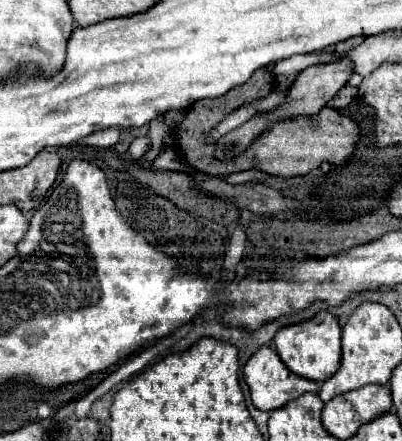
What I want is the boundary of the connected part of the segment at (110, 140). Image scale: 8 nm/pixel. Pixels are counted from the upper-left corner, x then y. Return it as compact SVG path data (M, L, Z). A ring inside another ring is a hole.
M117 127L101 129L101 131L95 131L93 135L85 137L85 143L87 143L87 145L91 145L91 147L99 147L99 149L113 147L117 141L119 141L119 129L117 129Z

